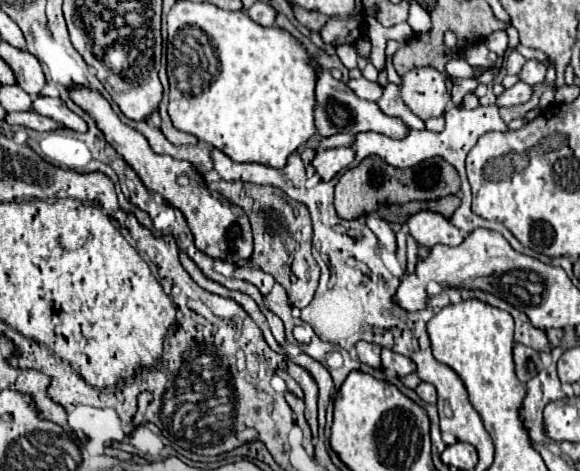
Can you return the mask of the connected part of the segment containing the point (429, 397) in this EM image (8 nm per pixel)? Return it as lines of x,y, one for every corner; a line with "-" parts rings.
421,381
417,387
415,387
415,393
425,401
425,403
435,403
437,401
437,391
431,383
425,383

